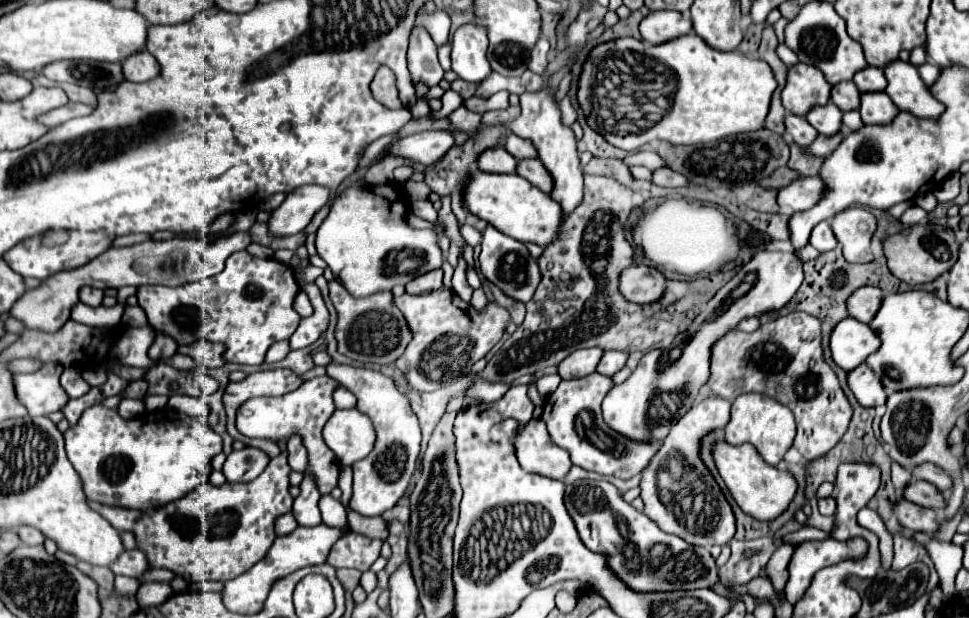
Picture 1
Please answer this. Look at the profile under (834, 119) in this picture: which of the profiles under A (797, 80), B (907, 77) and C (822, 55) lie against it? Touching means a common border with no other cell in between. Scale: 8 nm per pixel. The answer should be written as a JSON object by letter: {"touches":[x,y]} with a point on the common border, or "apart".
{"A":{"touches":[817,107]},"B":"apart","C":"apart"}

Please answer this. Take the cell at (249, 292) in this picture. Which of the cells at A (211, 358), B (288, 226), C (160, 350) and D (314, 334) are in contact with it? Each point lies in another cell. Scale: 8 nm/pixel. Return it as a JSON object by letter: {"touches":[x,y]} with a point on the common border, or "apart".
{"A":{"touches":[209,342]},"B":"apart","C":{"touches":[168,336]},"D":{"touches":[295,329]}}

